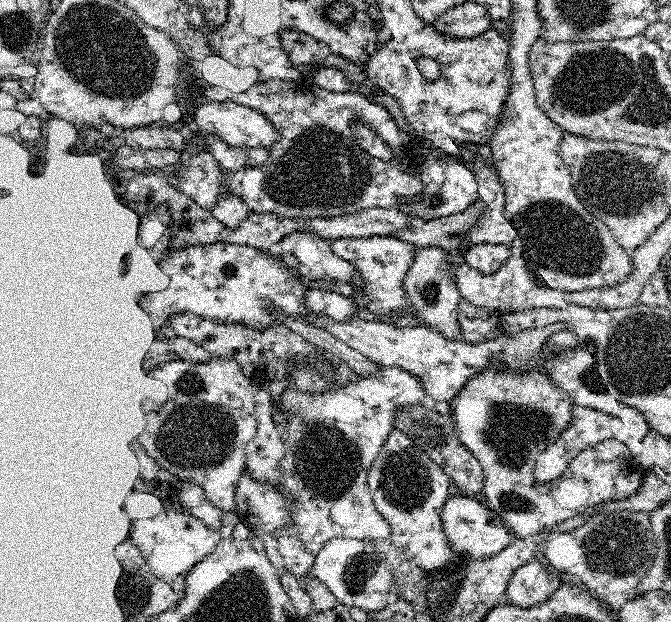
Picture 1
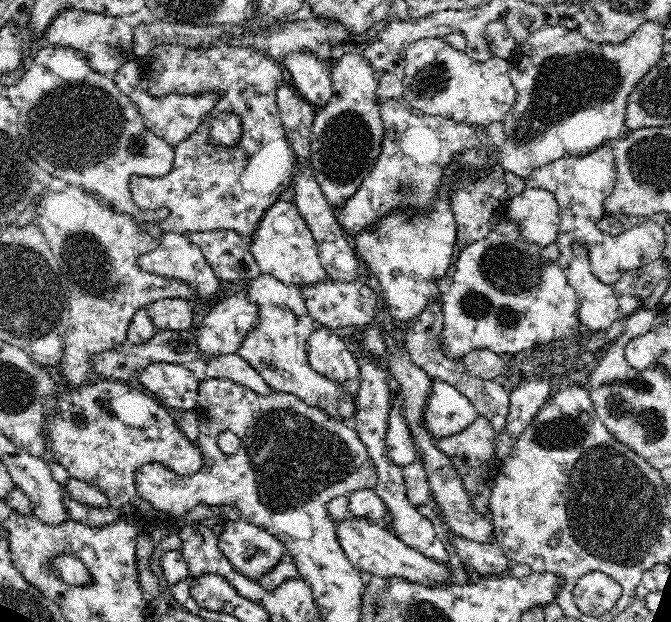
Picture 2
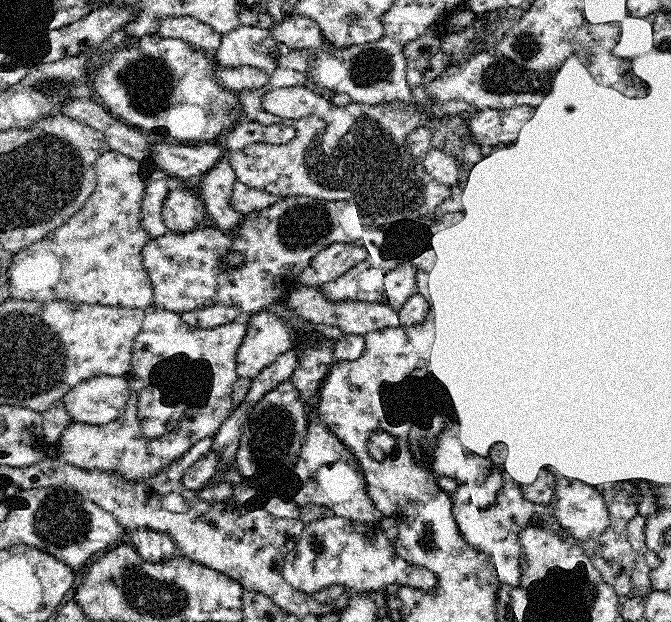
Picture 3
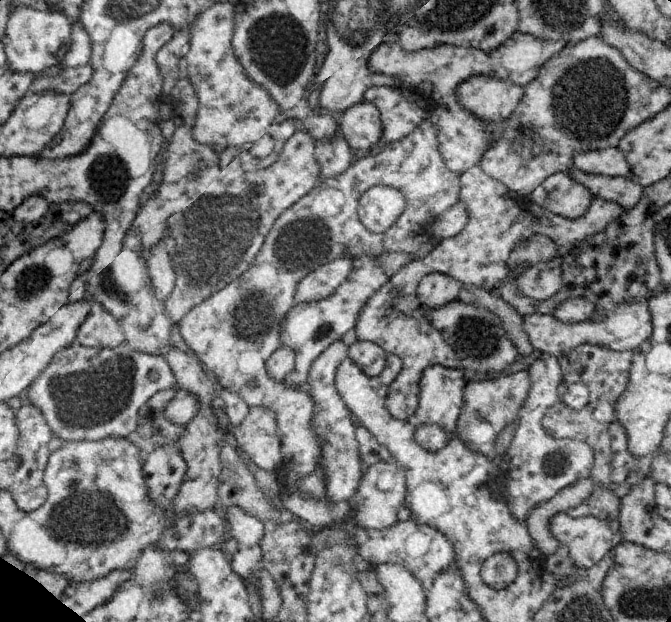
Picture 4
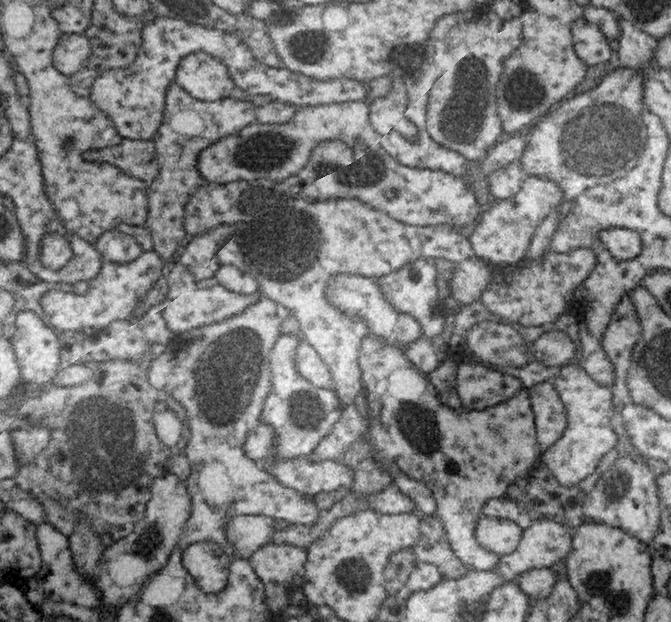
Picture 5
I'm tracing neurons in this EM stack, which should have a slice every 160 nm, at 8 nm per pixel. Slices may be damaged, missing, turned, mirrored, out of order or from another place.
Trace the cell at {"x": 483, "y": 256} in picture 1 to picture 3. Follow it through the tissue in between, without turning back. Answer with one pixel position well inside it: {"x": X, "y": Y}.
{"x": 183, "y": 211}

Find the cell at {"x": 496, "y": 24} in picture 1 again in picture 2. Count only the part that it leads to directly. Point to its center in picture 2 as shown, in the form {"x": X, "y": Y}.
{"x": 30, "y": 474}

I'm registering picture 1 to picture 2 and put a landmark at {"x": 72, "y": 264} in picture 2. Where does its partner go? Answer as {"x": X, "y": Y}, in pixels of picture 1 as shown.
{"x": 586, "y": 230}

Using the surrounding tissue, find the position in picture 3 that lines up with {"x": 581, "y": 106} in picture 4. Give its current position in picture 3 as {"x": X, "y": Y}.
{"x": 29, "y": 354}

